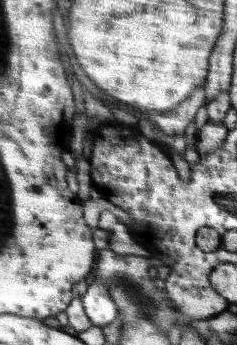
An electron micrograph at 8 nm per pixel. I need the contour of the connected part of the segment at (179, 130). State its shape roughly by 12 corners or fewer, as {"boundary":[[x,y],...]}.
{"boundary":[[206,82],[170,112],[149,112],[166,135],[183,136],[205,101]]}

